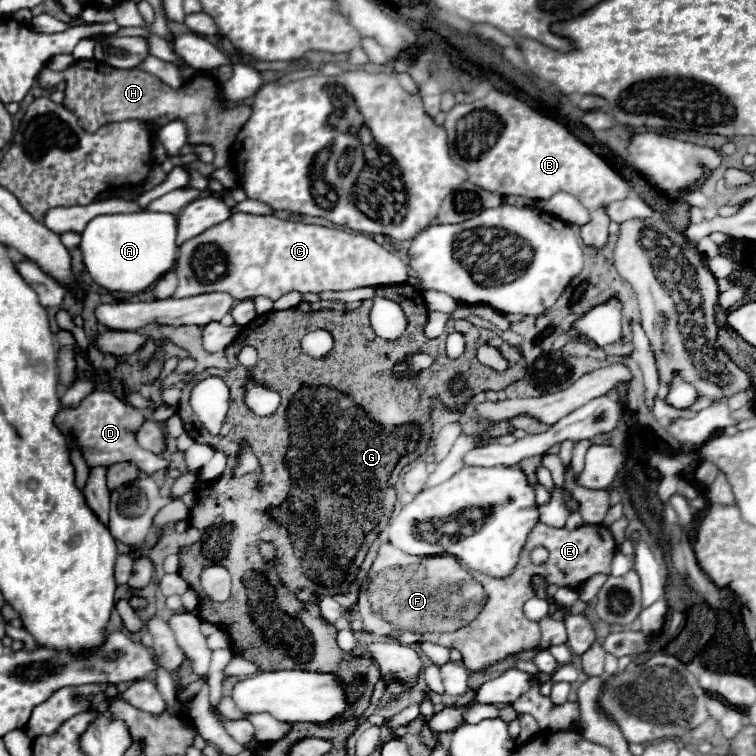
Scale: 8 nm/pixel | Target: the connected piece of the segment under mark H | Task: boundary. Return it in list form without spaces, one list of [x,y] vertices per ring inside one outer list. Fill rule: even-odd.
[[[79,60],[69,68],[55,72],[43,68],[37,76],[41,88],[55,88],[59,82],[65,82],[65,106],[79,118],[79,124],[85,132],[97,132],[107,122],[119,120],[153,120],[157,126],[167,124],[169,120],[181,118],[189,128],[189,144],[209,144],[215,148],[213,168],[223,168],[229,162],[229,146],[233,136],[245,124],[251,114],[251,106],[233,104],[223,106],[219,84],[209,72],[195,72],[181,88],[173,90],[163,84],[159,78],[151,76],[145,70],[117,70],[109,64],[97,60]]]

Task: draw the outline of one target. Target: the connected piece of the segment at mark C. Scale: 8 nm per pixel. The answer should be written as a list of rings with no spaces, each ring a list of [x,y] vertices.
[[[243,212],[231,214],[209,232],[187,240],[179,248],[175,272],[179,278],[175,298],[227,292],[239,302],[257,296],[267,296],[275,302],[289,292],[319,294],[371,284],[393,286],[409,278],[403,260],[365,234]]]

